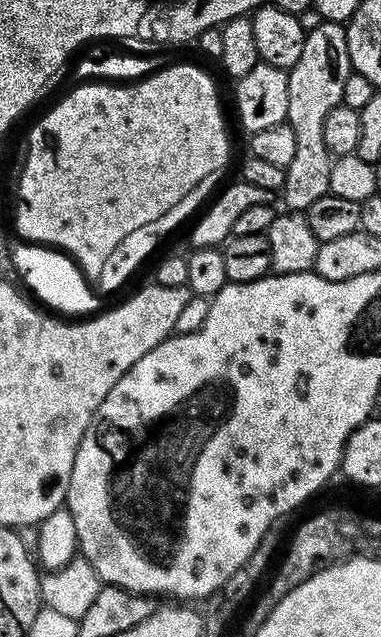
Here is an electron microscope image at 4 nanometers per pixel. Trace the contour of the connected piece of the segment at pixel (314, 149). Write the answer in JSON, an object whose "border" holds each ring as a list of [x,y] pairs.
{"border":[[[332,22],[322,24],[308,32],[302,57],[289,69],[287,90],[289,105],[287,123],[294,130],[295,150],[293,161],[285,169],[285,182],[280,191],[287,211],[304,212],[312,203],[329,193],[330,170],[333,157],[325,146],[323,126],[327,114],[343,103],[346,78],[351,72],[348,49],[345,44],[345,27]]]}

